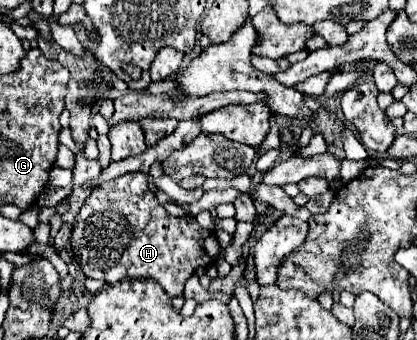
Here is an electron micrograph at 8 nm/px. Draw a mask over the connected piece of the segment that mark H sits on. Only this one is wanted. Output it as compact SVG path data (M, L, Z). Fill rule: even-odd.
M127 173L115 181L103 183L101 187L93 189L75 217L71 247L73 257L85 277L103 279L105 283L119 283L119 279L155 279L163 285L171 299L183 293L185 281L197 269L205 269L219 255L219 243L215 239L215 233L203 229L191 215L171 217L149 191L145 173Z

